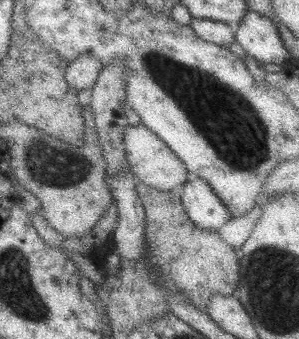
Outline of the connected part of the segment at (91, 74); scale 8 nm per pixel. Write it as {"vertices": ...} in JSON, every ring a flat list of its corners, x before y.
{"vertices":[[80,54,67,63,63,75,74,90,88,90,96,82,102,66,100,60,96,60,92,54]]}

